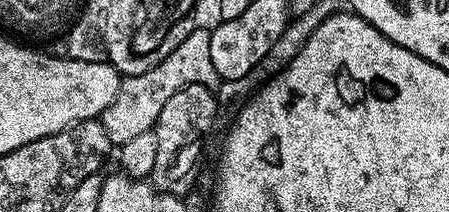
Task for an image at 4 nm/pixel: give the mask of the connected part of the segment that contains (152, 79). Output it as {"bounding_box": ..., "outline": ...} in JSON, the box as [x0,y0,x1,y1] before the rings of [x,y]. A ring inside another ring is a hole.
{"bounding_box":[100,27,220,146],"outline":[[[209,27],[198,28],[195,32],[188,33],[170,53],[165,53],[161,57],[158,64],[147,67],[145,70],[141,70],[134,75],[127,75],[125,77],[126,88],[120,86],[116,98],[102,111],[100,117],[102,129],[105,130],[111,145],[121,146],[124,142],[130,141],[131,138],[136,138],[136,134],[151,131],[154,125],[158,123],[160,110],[164,110],[164,105],[168,103],[168,98],[172,98],[172,94],[176,94],[176,90],[184,90],[184,86],[192,86],[193,84],[202,84],[206,88],[213,89],[219,87],[220,77],[216,74],[216,66],[212,66],[210,33],[211,29]]]}

